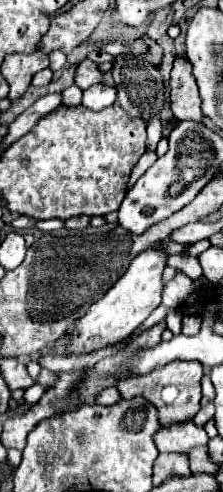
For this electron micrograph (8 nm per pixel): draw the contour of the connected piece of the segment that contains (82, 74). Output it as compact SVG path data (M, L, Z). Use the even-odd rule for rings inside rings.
M88 58L84 62L80 62L78 68L76 68L76 86L82 88L82 90L86 90L92 84L102 82L102 78L104 78L104 72L100 72L98 64L94 64Z

